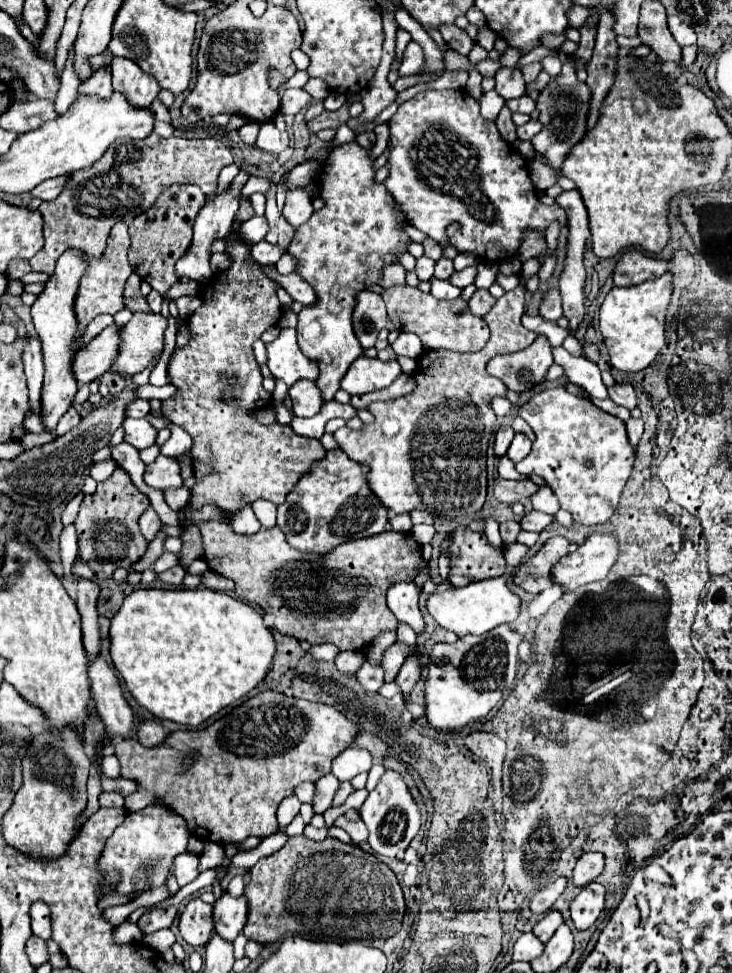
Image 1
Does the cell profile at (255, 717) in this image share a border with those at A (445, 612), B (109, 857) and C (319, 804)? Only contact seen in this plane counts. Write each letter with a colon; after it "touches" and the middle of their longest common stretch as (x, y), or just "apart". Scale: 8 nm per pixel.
A: apart
B: touches (181, 818)
C: touches (321, 776)

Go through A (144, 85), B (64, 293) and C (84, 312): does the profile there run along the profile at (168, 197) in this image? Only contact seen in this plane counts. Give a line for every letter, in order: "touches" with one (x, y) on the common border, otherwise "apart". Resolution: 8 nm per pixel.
A: apart
B: apart
C: touches (128, 249)

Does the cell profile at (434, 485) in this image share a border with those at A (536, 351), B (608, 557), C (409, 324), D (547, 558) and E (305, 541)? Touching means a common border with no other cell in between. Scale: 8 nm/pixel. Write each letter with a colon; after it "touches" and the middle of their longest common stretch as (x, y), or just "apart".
A: touches (507, 353)
B: apart
C: touches (466, 352)
D: apart
E: touches (366, 479)

